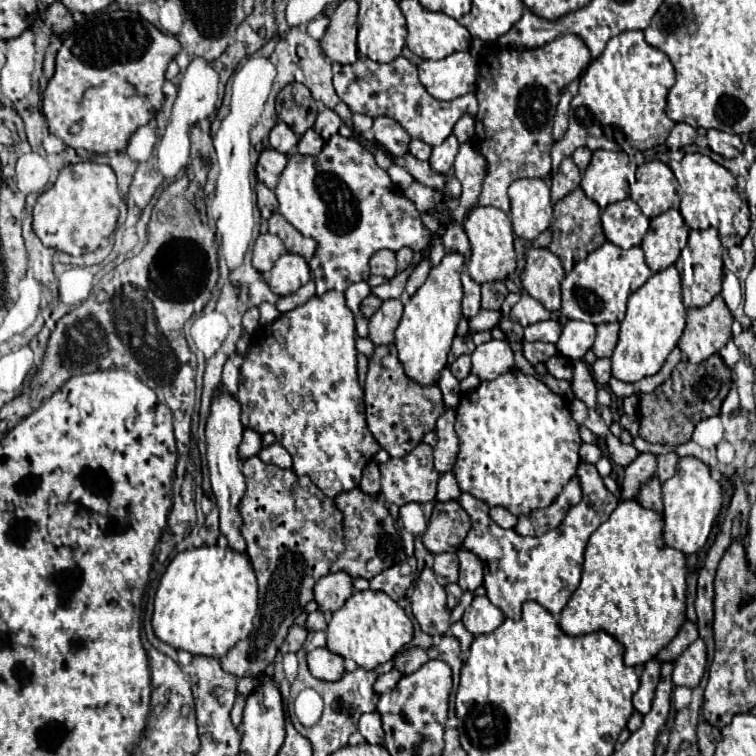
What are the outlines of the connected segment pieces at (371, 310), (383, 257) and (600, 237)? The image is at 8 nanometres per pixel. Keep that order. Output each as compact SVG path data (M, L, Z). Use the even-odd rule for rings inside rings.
M368 295L368 297L362 301L362 311L364 311L366 317L372 317L372 315L380 309L380 305L382 305L382 299L380 299L380 297Z
M380 249L370 259L370 273L382 275L382 277L394 277L396 275L396 255L390 249Z
M578 187L572 193L568 193L564 199L560 199L554 205L554 223L552 223L552 243L548 245L548 249L552 249L552 253L556 253L562 259L562 265L566 269L566 273L578 263L582 261L588 253L596 251L604 241L604 231L602 231L602 223L600 223L600 207L586 197L586 193Z

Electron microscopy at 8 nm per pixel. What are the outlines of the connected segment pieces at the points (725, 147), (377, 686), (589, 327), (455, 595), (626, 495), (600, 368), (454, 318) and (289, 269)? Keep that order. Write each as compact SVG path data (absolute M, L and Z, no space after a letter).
M710 129L706 137L708 137L710 149L714 153L726 157L726 159L734 159L734 157L738 157L744 151L744 143L740 141L738 135L724 133L724 131L718 131L718 129Z
M392 669L390 673L384 673L384 675L380 675L378 679L376 679L376 683L374 683L374 691L378 693L378 695L382 695L382 693L390 693L394 687L396 687L396 683L400 681L400 673L396 671L396 669Z
M568 321L562 327L562 335L560 335L556 347L558 347L560 355L578 361L592 347L594 337L596 337L596 327L592 323Z
M452 583L452 585L446 585L446 595L448 595L448 609L454 609L458 603L460 603L460 597L462 597L462 589Z
M640 453L626 469L624 469L624 481L620 499L636 499L636 493L648 477L652 477L656 471L656 455L652 453Z
M596 359L596 363L592 365L592 377L600 387L606 387L610 377L612 377L612 363L610 359Z
M458 251L446 253L444 259L430 269L430 275L426 283L408 299L404 305L404 315L400 319L400 325L396 329L396 349L400 355L400 361L404 365L404 371L408 377L422 385L430 385L438 381L438 373L448 363L448 351L452 345L452 339L456 335L456 327L462 319L462 283L460 273L464 269L466 257Z
M284 253L272 267L270 271L270 289L280 295L292 295L294 291L298 291L302 285L306 285L310 281L310 269L304 257L294 255L294 253Z

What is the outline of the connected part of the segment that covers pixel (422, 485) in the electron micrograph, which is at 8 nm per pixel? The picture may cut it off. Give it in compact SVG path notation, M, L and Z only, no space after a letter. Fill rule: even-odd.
M420 443L408 457L388 459L380 465L382 495L396 503L426 503L436 497L440 473L432 465L432 447Z

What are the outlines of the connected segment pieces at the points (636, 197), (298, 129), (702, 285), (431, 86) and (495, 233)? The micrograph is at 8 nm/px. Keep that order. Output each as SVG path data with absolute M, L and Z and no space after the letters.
M648 161L636 169L636 183L630 187L629 197L652 219L668 209L679 208L680 185L668 165Z
M288 83L276 95L276 115L280 121L292 127L296 135L304 135L314 125L316 113L318 105L302 83Z
M716 229L690 231L687 244L675 263L681 276L682 299L686 309L708 305L716 295L722 295L722 281L726 271L738 272L740 268L724 268L724 254L727 254L727 249L720 245L720 237Z
M468 51L452 53L440 61L422 61L418 75L426 91L440 101L472 93L478 85L478 65Z
M478 205L472 215L464 221L464 231L472 243L472 255L468 259L468 273L476 283L504 281L510 273L516 271L516 253L514 253L514 233L508 215L500 209Z

